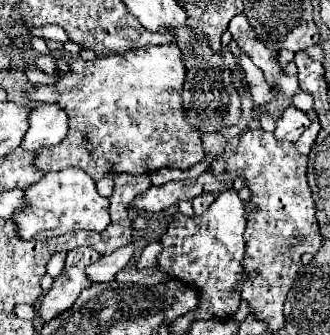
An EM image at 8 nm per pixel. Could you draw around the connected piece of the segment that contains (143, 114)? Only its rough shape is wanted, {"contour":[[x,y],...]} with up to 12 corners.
{"contour":[[179,47],[67,61],[27,91],[69,115],[43,173],[203,159]]}

